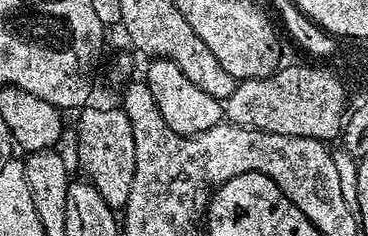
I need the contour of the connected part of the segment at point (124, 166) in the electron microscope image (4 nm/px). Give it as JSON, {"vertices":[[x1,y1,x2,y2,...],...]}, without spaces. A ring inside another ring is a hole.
{"vertices":[[121,106,81,108,78,119,78,163,82,166,85,182,90,183,115,209,125,208,128,193,136,173,136,141,132,141,132,121,122,112]]}

